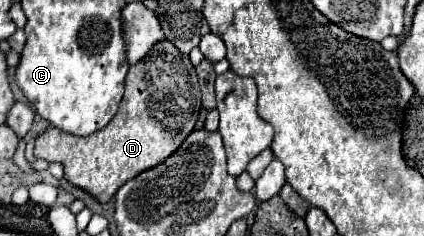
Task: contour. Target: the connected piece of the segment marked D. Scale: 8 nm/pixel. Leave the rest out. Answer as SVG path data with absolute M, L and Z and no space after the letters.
M168 39L156 43L148 55L132 65L126 75L126 91L114 119L100 131L78 137L48 127L36 137L34 155L64 165L64 177L94 195L100 203L114 197L118 187L138 173L170 157L194 129L200 113L200 87L194 65Z

